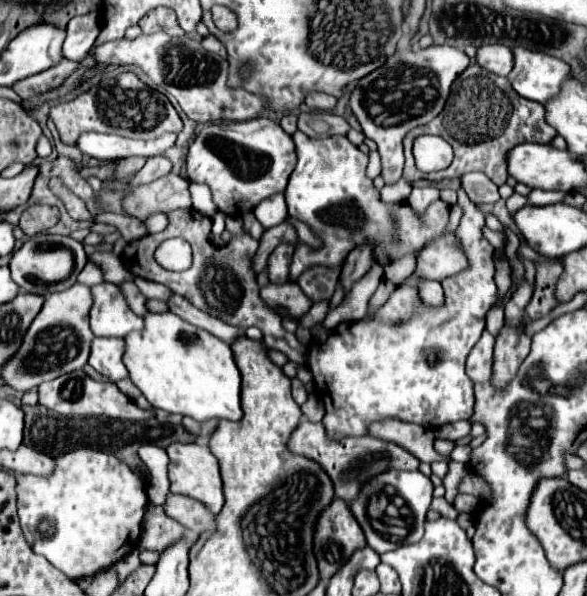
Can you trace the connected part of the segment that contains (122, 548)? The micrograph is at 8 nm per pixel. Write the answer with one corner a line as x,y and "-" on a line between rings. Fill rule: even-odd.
78,448
74,452
66,452
54,460
54,472
50,476
16,476
16,494
18,494
18,518
28,540
30,548
44,556
52,566
64,572
70,580
80,580
98,574
104,568
110,568
122,556
132,552
140,542
144,508
148,504
146,486
142,478
138,478
128,464
122,464
116,456
108,452

